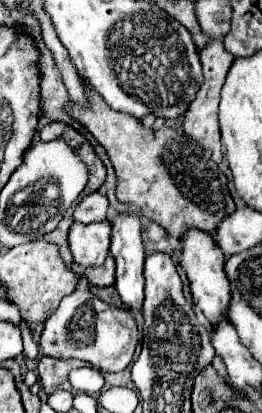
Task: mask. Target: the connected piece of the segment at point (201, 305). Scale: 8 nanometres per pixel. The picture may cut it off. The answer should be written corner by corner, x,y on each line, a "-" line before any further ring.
198,229
186,231
186,235
180,239
180,243
182,243
182,261
180,261
180,265
184,267
184,271
188,275
194,305
214,325
216,321
226,317
230,301
232,301
230,281
224,273
224,253
220,251
220,247
214,243
214,239
206,231
198,231

